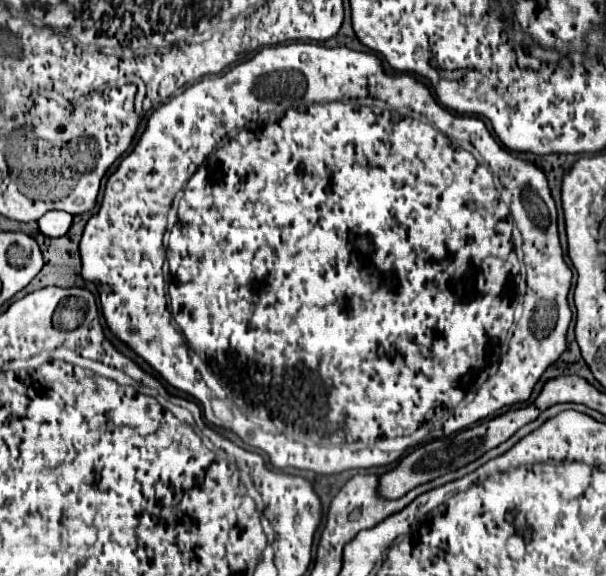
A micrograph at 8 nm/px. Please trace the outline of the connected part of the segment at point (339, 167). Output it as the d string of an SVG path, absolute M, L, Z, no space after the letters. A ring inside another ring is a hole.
M313 43L263 47L253 59L235 65L223 75L203 77L195 85L187 87L181 95L153 111L133 151L109 175L103 203L99 205L97 215L91 215L85 225L79 253L81 277L95 283L103 317L113 335L133 349L171 387L195 397L195 389L199 385L197 379L201 377L195 377L197 369L189 359L191 345L191 349L209 365L217 381L221 381L223 389L227 391L227 399L221 399L209 387L205 387L207 391L203 393L207 393L207 399L197 401L203 403L207 421L219 429L235 433L245 445L265 451L269 463L275 469L293 467L319 475L333 475L347 469L386 466L398 461L411 446L416 448L431 437L433 440L449 437L487 419L503 407L525 403L545 369L565 351L565 333L571 323L571 309L567 305L571 269L563 261L557 235L555 201L551 199L545 173L531 161L521 159L509 149L501 147L479 117L455 115L449 109L443 109L433 97L431 89L417 77L409 73L387 73L377 55L347 47L329 49ZM183 187L185 197L181 199L179 225L177 231L171 231L173 237L169 239L167 247L171 275L167 287L163 273L166 260L163 235L167 227L167 209L171 207L173 195ZM501 191L509 195L509 203L503 201ZM513 223L523 237L521 249L527 293L523 295L523 315L517 321L511 343L503 353L501 345L507 343L507 331L515 313L515 297L519 293L519 257L511 237ZM172 313L179 329L171 327L169 323ZM230 401L239 419L233 419ZM357 443L361 443L361 449L353 451L351 445Z

